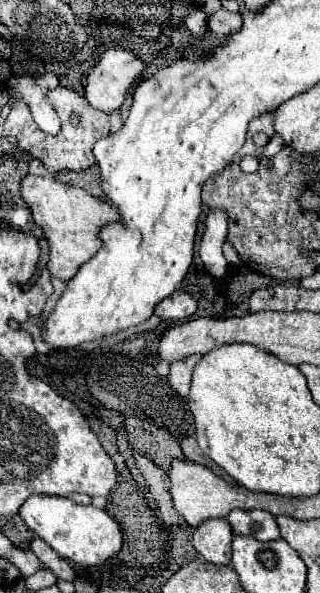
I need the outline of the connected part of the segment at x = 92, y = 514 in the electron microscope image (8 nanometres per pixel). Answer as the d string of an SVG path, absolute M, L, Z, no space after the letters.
M34 494L30 496L22 508L20 516L26 526L38 534L48 546L52 546L62 558L72 560L82 566L100 566L106 560L114 558L122 548L122 530L114 518L92 504L76 504L70 498L54 498Z

